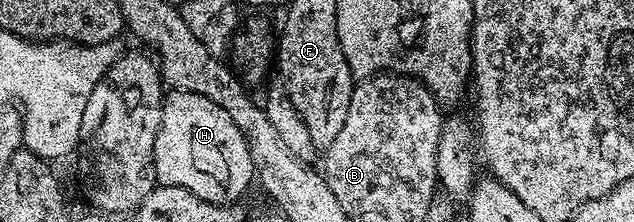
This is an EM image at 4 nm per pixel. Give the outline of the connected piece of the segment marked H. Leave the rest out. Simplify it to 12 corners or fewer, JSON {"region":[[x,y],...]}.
{"region":[[165,95],[161,185],[207,200],[252,186],[248,144],[204,96]]}

